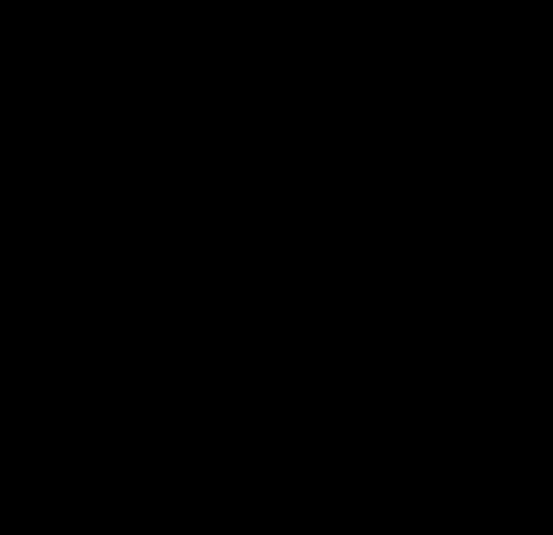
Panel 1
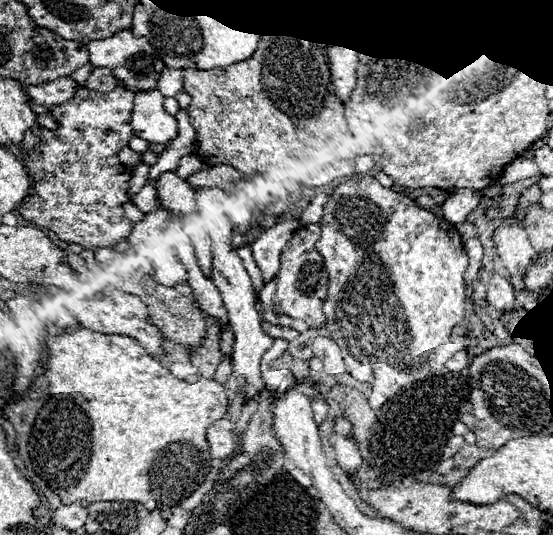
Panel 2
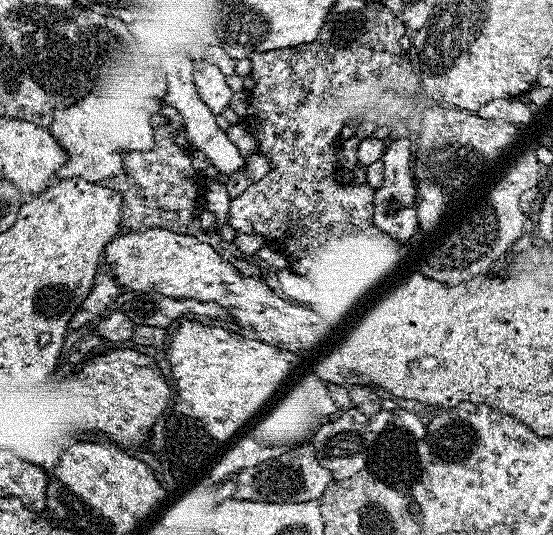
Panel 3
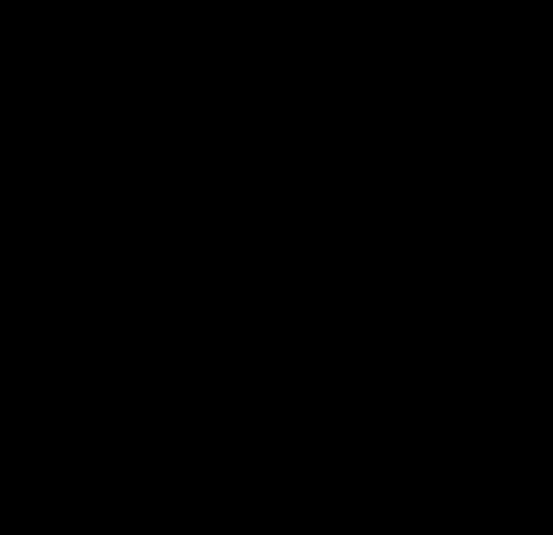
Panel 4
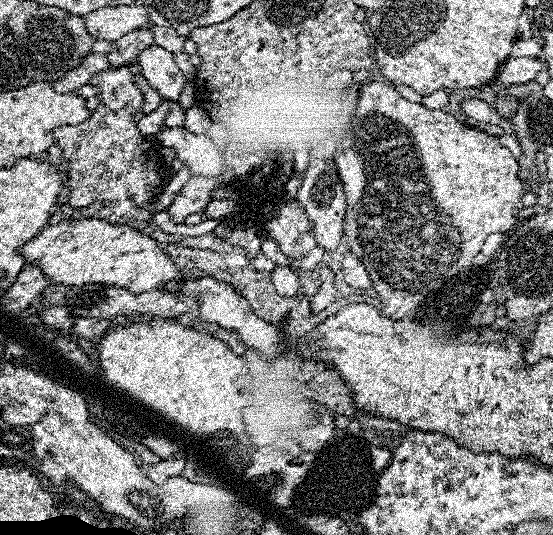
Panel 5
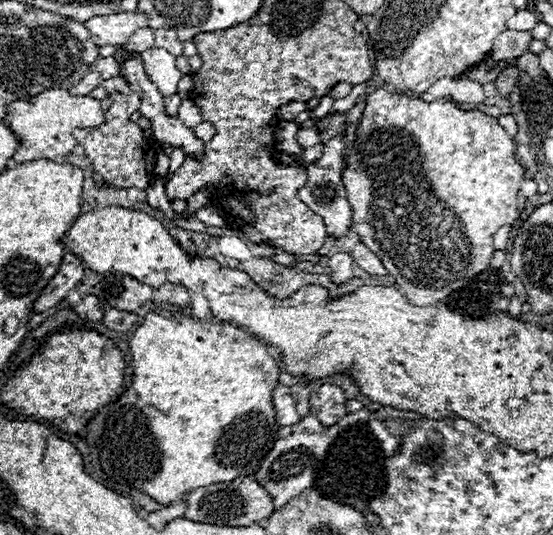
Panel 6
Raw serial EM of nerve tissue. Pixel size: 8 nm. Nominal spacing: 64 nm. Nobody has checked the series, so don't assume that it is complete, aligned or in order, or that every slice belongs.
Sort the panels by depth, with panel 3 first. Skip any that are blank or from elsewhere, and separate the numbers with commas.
3, 6, 5, 2

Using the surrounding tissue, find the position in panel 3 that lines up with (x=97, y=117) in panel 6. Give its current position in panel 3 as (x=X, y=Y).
(x=142, y=135)

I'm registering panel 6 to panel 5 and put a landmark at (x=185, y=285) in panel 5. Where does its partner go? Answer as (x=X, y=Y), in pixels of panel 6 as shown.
(x=192, y=277)

